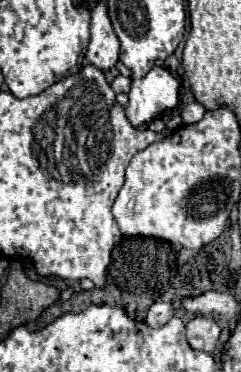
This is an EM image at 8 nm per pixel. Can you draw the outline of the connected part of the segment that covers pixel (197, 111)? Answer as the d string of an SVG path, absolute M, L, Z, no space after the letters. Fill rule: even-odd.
M193 102L193 104L187 104L183 106L181 110L181 118L185 124L197 124L205 114L205 108L199 104L199 102Z

